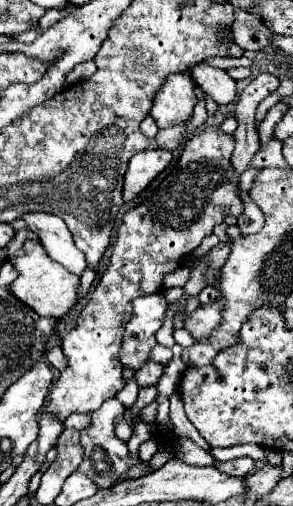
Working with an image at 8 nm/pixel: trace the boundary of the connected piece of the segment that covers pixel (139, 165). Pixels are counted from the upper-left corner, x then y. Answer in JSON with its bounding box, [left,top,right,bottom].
[123,151,171,201]

